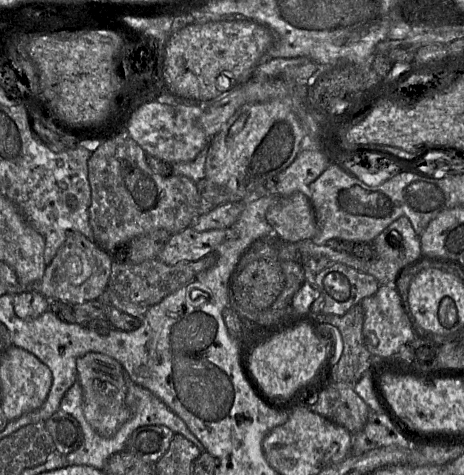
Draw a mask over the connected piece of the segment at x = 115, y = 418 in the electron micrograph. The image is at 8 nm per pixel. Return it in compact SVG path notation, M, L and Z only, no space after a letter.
M89 352L79 357L76 366L85 419L100 436L113 436L131 415L131 408L126 404L128 386L124 367L113 357L98 352Z

